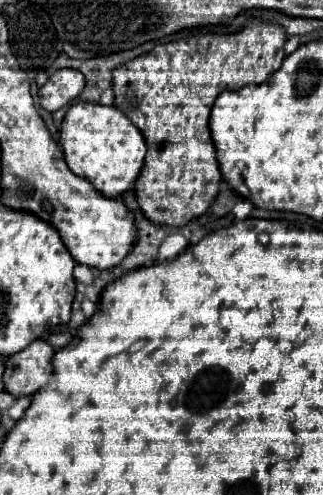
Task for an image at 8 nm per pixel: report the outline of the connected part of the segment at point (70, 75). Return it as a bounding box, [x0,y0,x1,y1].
[40,69,84,113]

